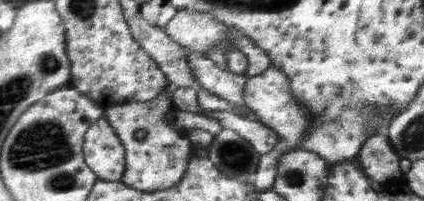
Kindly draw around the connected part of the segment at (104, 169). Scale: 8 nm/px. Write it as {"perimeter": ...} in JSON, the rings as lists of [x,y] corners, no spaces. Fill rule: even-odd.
{"perimeter":[[[105,117],[86,130],[83,145],[86,166],[104,181],[121,181],[126,168],[124,144]]]}

